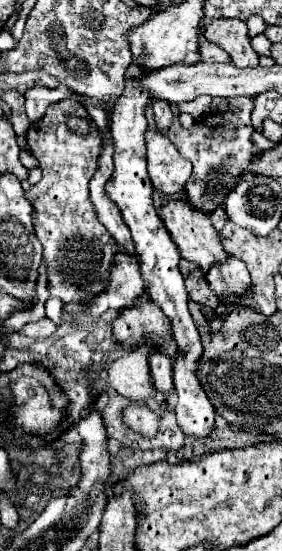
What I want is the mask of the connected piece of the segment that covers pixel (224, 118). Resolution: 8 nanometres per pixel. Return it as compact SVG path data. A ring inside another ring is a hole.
M251 96L229 98L229 108L225 112L205 114L201 120L195 122L195 126L191 126L191 130L183 128L179 118L175 116L167 136L175 144L179 154L193 164L193 174L185 184L185 194L187 194L187 202L195 210L201 210L203 214L211 214L217 208L221 208L223 200L227 198L227 192L235 188L237 180L249 170L251 160L257 156L257 150L251 140L253 134L251 110L253 110Z

